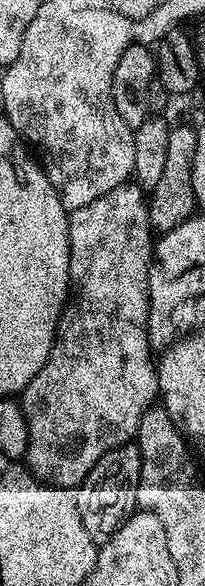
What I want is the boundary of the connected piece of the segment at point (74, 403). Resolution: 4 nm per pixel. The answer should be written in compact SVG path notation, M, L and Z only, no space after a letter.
M128 181L117 185L117 189L109 189L105 197L97 197L97 201L89 201L81 209L70 212L67 224L69 225L69 245L71 256L69 257L69 269L73 280L73 298L68 302L62 317L59 318L59 330L55 332L55 344L45 361L45 365L29 381L29 385L21 393L21 406L23 416L27 422L27 453L25 463L28 468L44 483L54 483L57 487L76 488L82 483L84 477L101 461L105 453L109 453L115 447L121 447L130 443L138 436L139 422L148 406L156 402L159 395L159 377L157 374L157 363L151 354L153 348L147 339L147 278L149 277L149 265L151 264L151 252L153 250L153 228L151 220L147 217L148 198L145 196L144 188L134 181Z

